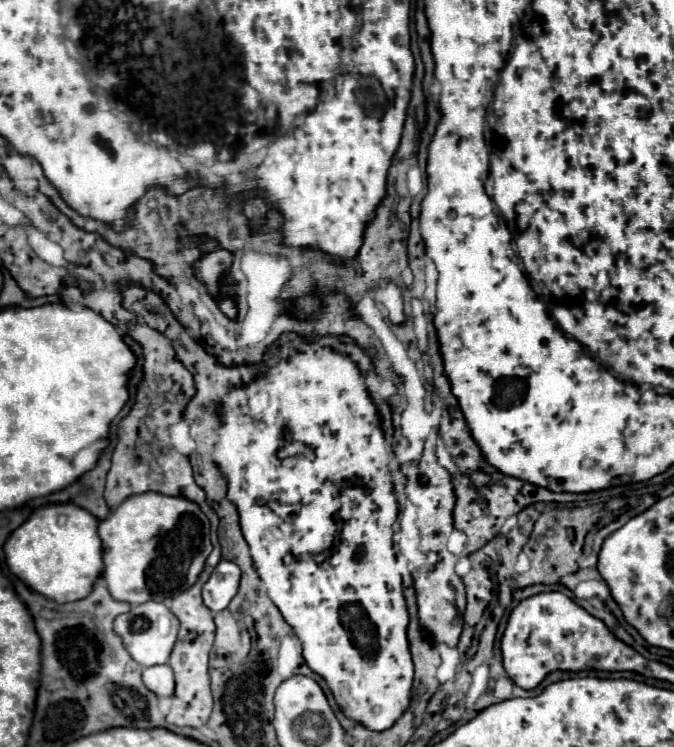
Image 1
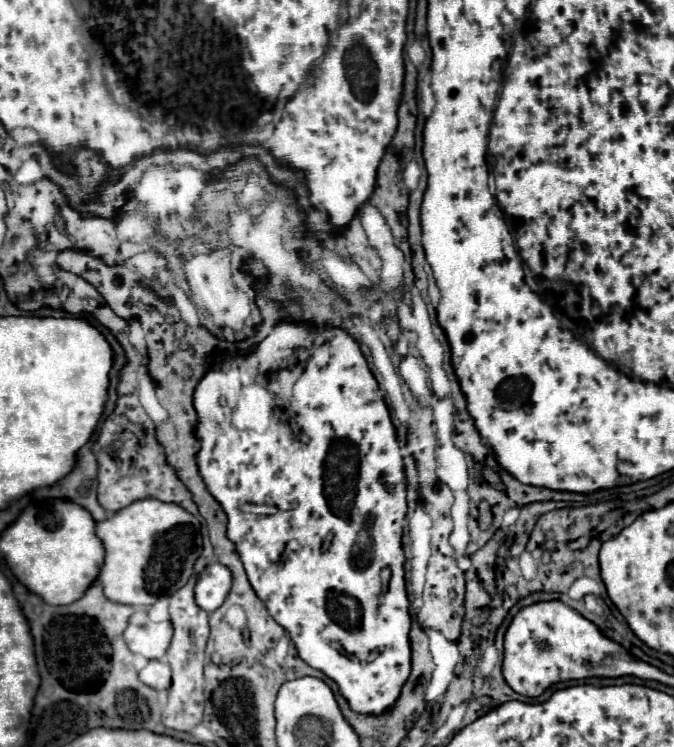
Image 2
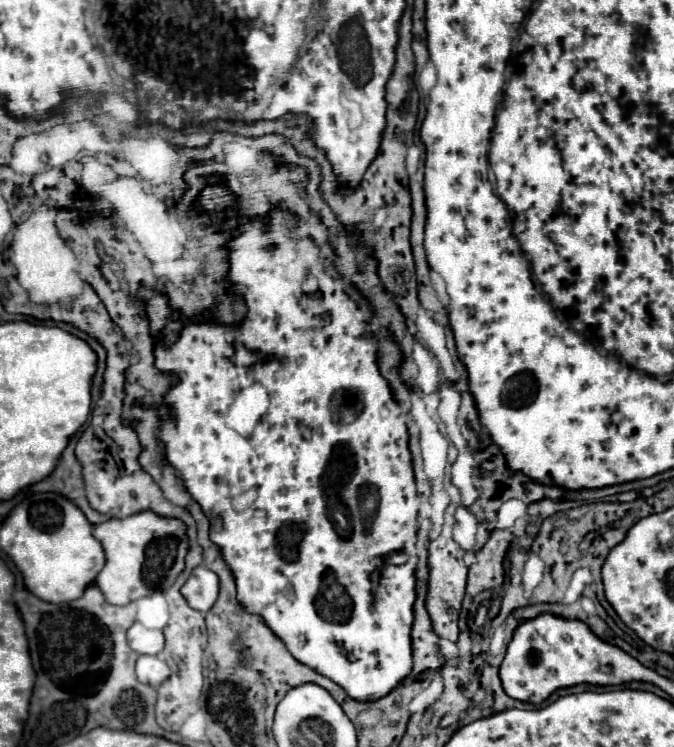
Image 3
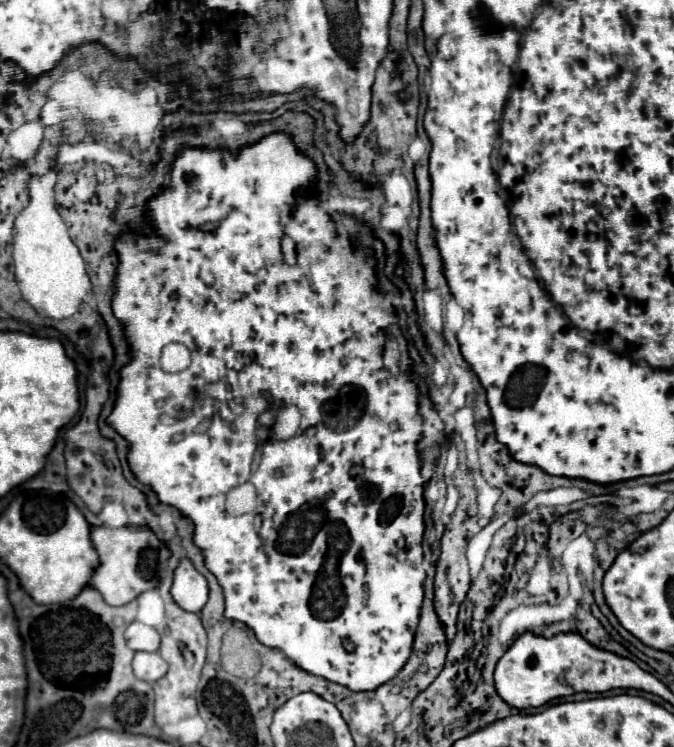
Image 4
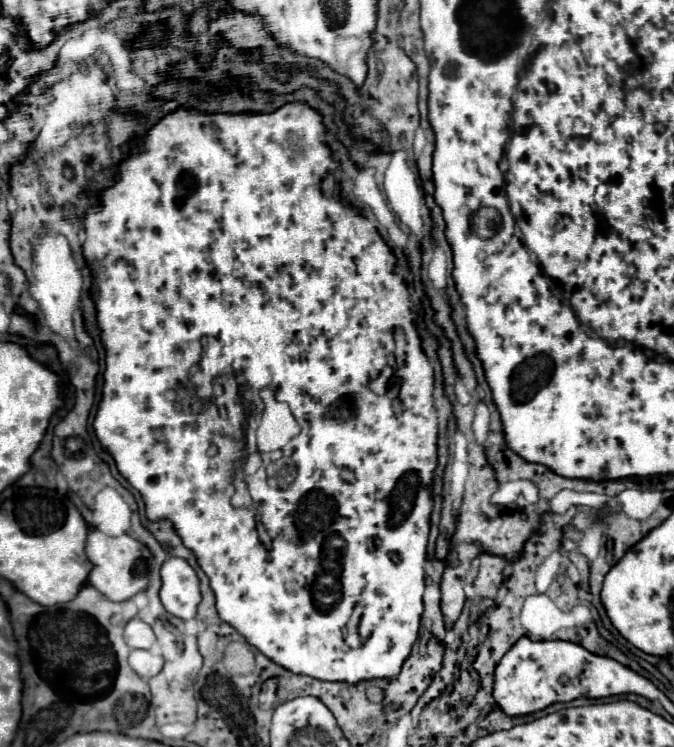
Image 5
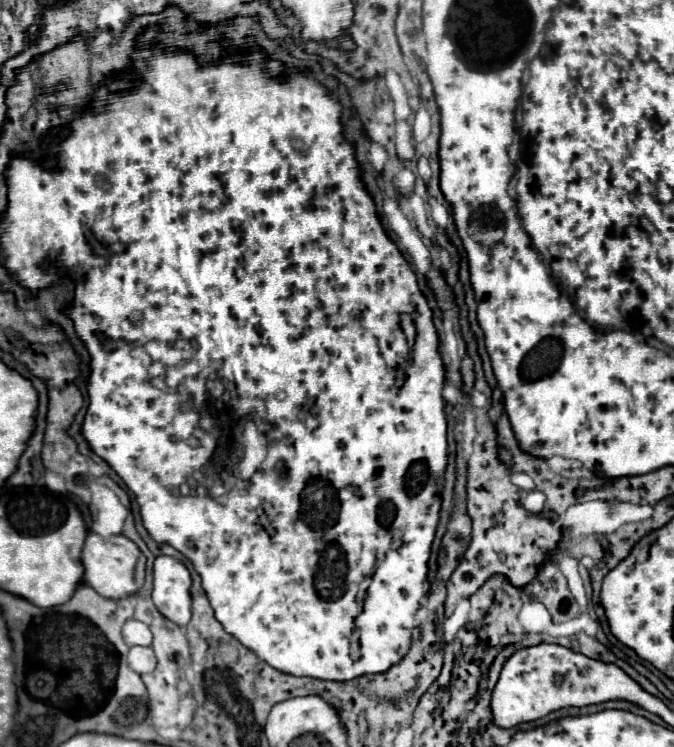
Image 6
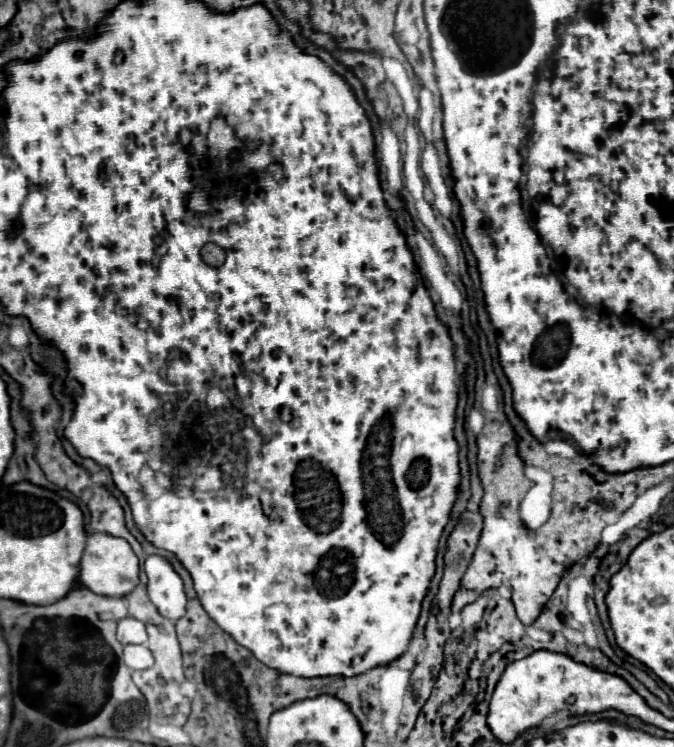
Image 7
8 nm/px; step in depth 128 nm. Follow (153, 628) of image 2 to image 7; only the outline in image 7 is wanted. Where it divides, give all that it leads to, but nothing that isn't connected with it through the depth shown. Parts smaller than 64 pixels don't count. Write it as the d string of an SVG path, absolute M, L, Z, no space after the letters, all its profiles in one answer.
M124 618L118 622L118 640L120 644L146 644L148 634L146 626L136 618Z

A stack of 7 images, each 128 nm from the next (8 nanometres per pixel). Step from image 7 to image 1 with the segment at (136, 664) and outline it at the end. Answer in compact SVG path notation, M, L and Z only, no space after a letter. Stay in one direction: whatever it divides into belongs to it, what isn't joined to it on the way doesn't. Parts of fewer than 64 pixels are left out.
M168 664L144 668L142 680L148 690L156 692L156 696L172 696L174 694L174 676L172 676L172 668L168 668Z

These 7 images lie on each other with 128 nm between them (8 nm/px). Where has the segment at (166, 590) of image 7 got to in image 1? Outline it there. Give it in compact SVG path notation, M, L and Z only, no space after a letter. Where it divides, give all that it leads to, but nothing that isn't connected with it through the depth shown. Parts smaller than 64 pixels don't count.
M220 560L220 564L214 568L210 580L204 584L202 588L202 598L204 604L212 610L212 612L220 612L226 610L230 600L236 596L238 592L238 584L240 584L240 568L230 562L230 560Z

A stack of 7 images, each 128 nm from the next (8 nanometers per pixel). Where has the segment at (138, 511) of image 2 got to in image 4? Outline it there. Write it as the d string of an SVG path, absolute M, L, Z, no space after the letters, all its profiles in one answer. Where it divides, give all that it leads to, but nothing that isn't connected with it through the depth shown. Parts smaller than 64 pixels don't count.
M98 526L92 528L92 542L100 556L100 566L94 572L90 586L94 586L108 604L124 606L132 602L146 590L158 586L158 562L162 556L170 556L168 546L156 538L152 528L136 528L136 526L122 526L122 528L106 528Z

